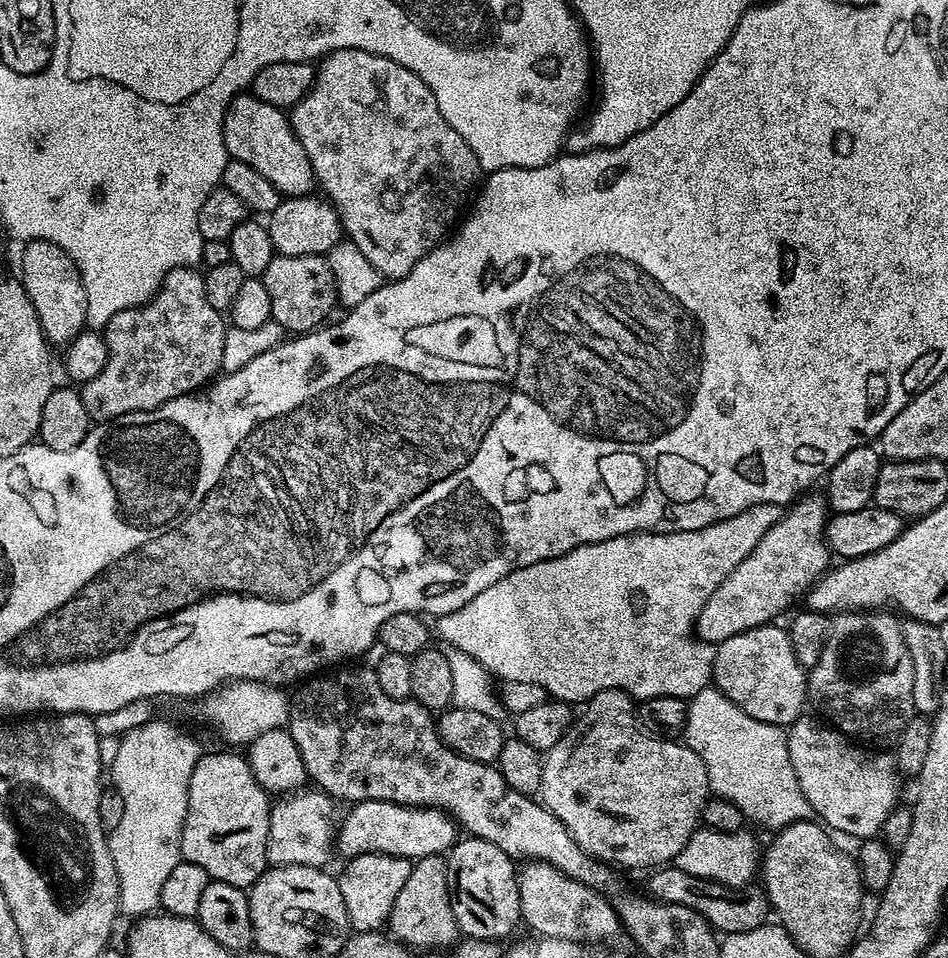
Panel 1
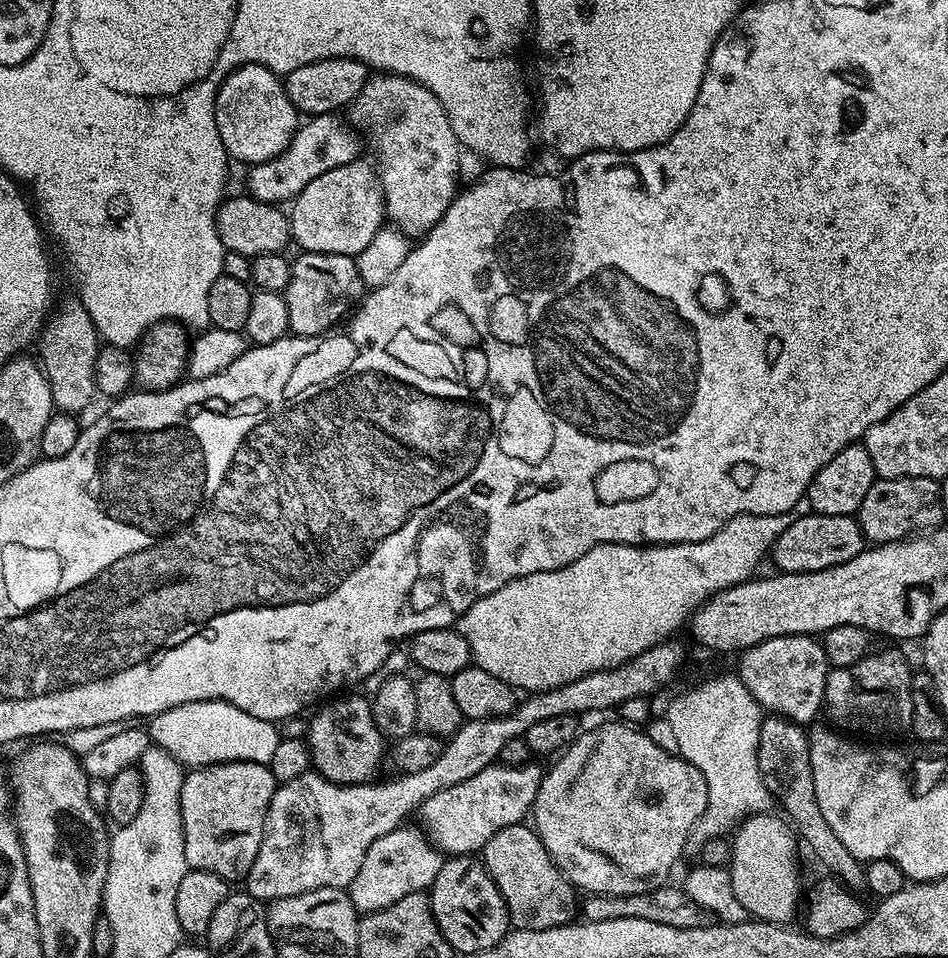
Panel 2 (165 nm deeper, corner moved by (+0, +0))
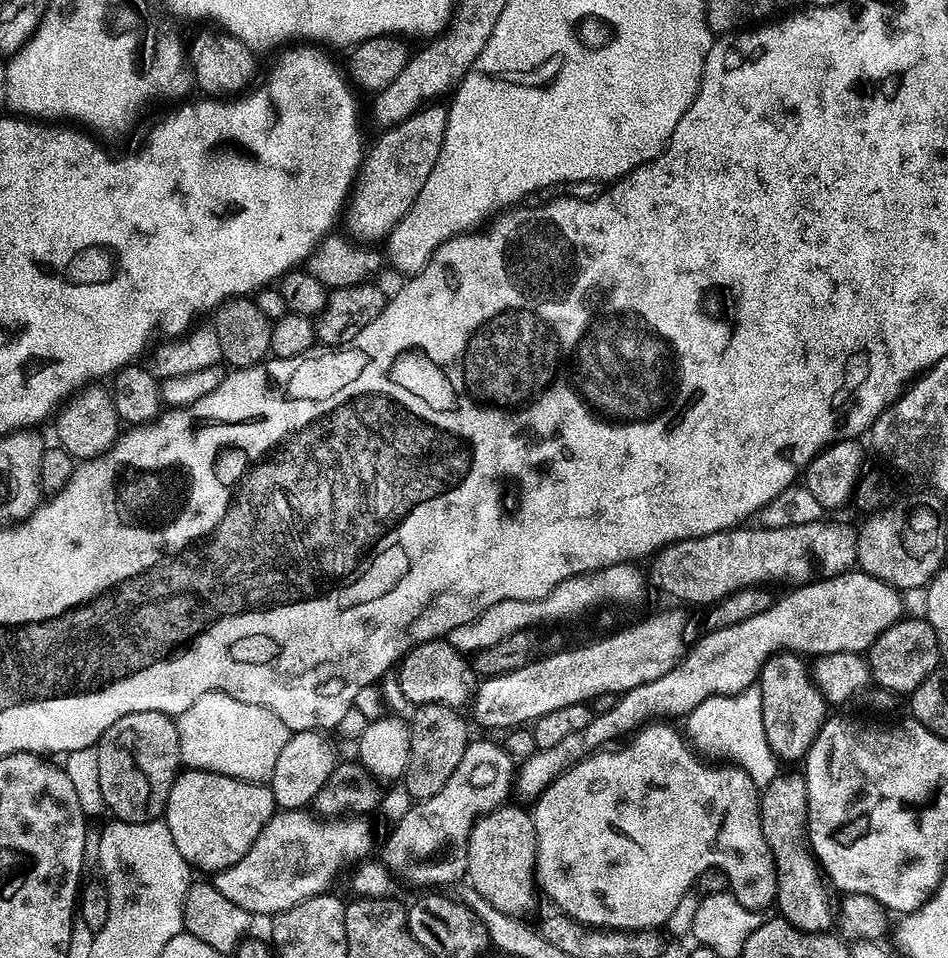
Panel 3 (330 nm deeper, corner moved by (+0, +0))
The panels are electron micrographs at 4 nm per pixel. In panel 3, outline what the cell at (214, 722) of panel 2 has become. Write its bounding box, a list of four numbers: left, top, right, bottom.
[200,692,290,784]

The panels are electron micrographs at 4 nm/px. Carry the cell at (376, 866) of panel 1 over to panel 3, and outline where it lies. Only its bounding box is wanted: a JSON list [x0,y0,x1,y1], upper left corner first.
[382,739,514,890]

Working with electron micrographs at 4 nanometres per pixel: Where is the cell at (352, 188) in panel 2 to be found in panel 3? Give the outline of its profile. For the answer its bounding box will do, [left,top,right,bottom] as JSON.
[346,102,448,242]

